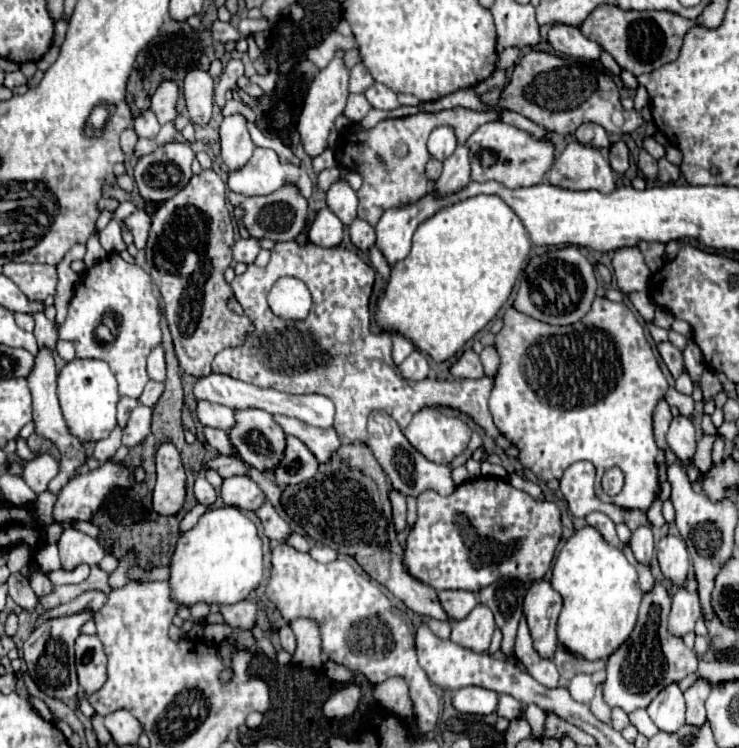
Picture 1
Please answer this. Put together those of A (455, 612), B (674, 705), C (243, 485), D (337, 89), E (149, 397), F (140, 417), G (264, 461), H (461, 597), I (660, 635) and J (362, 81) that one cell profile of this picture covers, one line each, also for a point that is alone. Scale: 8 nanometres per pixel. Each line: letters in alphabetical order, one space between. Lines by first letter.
A H
B
C
D
E
F
G
I
J

